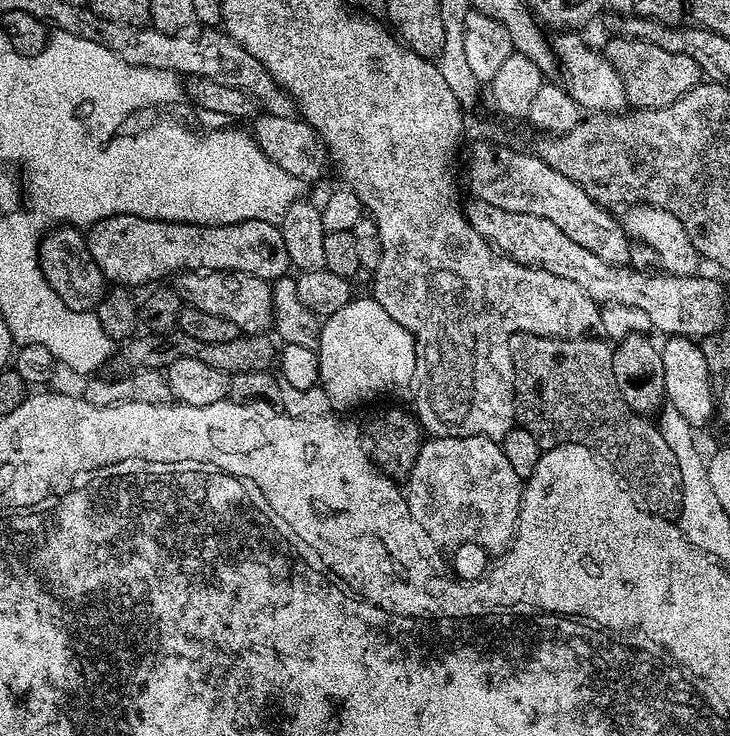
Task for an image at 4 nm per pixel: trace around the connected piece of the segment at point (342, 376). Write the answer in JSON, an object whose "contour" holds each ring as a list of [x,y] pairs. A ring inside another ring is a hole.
{"contour":[[[371,295],[349,300],[342,310],[335,312],[333,316],[327,317],[320,326],[320,383],[319,387],[324,389],[328,396],[329,405],[340,408],[356,408],[367,400],[376,400],[379,396],[392,396],[395,392],[404,392],[413,387],[416,379],[416,339]]]}

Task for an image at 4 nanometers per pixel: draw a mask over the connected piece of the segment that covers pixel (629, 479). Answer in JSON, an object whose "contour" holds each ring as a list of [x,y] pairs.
{"contour":[[[516,332],[508,339],[508,355],[513,391],[516,393],[516,415],[519,427],[530,430],[541,449],[575,446],[594,450],[615,470],[617,476],[631,488],[636,499],[648,511],[665,518],[679,517],[684,507],[682,470],[678,470],[678,458],[660,433],[659,427],[649,417],[640,413],[622,398],[618,382],[614,378],[612,348],[604,338],[591,340],[591,335],[563,338],[538,336],[529,332]]]}

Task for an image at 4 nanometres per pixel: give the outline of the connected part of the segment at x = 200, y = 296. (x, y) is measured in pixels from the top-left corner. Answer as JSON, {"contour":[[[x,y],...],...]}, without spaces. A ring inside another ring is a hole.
{"contour":[[[201,270],[179,273],[175,280],[176,292],[187,307],[206,310],[206,314],[218,314],[222,318],[230,318],[230,322],[234,322],[234,326],[238,326],[243,335],[259,336],[273,327],[272,284],[261,276],[252,276],[249,272]]]}

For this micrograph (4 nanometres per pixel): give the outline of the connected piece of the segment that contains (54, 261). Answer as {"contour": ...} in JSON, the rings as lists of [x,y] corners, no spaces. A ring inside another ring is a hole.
{"contour":[[[56,226],[40,242],[40,270],[48,285],[70,310],[91,312],[100,304],[106,281],[88,249],[85,233],[75,226]]]}

